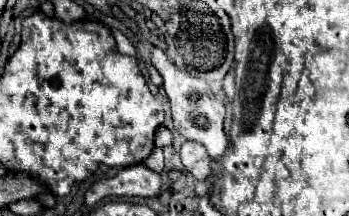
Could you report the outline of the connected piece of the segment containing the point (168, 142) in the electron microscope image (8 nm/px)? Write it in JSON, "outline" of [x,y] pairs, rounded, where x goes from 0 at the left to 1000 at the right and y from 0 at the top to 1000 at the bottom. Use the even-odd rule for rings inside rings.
{"outline":[[[458,583],[458,593],[453,593],[453,611],[447,611],[447,676],[470,694],[470,685],[487,685],[487,676],[493,676],[493,657],[499,657],[493,611],[487,611],[476,583]]]}

